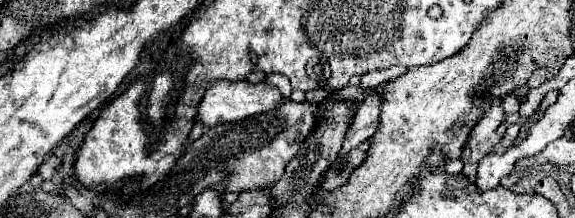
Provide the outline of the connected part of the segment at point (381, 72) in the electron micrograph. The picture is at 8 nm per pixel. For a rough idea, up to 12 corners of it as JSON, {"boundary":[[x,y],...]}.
{"boundary":[[404,67],[370,71],[361,78],[362,89],[376,89],[380,83],[402,75]]}

